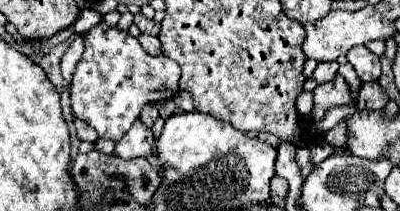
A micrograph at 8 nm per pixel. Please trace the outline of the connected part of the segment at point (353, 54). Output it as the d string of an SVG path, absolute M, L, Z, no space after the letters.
M355 46L349 50L347 60L351 62L363 82L374 81L381 76L381 60L365 46Z

